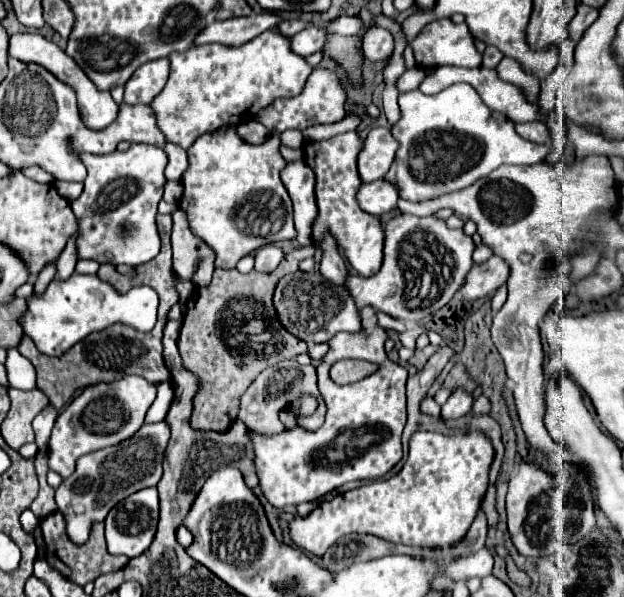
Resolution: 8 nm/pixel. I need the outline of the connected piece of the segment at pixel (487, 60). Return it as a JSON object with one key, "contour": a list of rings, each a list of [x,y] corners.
{"contour":[[[488,45],[486,51],[484,51],[484,61],[482,61],[482,65],[484,65],[484,67],[496,67],[502,57],[504,57],[504,55],[502,55],[502,51],[498,51],[498,47]]]}

